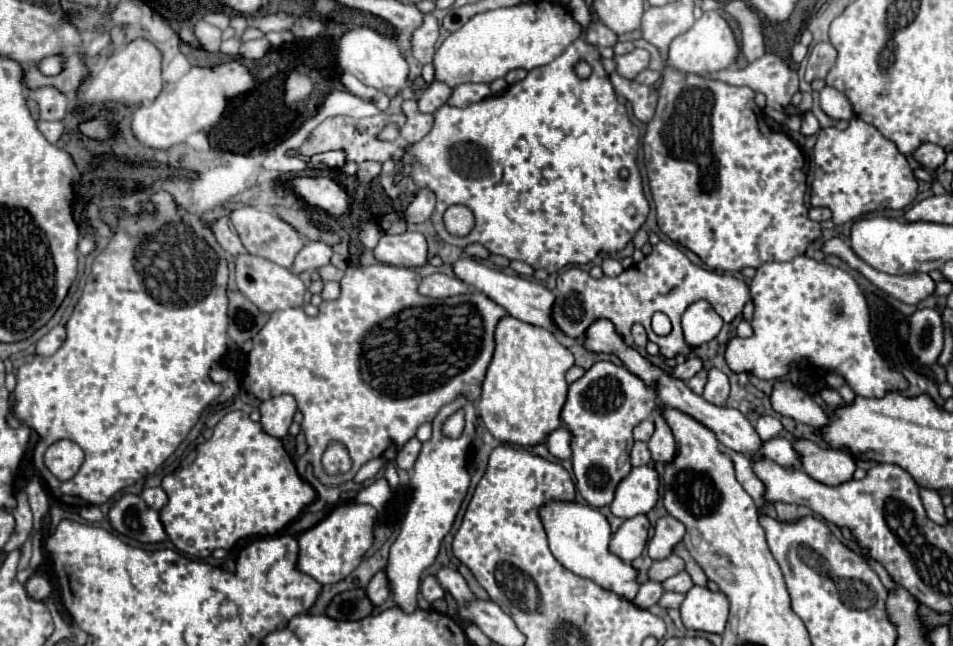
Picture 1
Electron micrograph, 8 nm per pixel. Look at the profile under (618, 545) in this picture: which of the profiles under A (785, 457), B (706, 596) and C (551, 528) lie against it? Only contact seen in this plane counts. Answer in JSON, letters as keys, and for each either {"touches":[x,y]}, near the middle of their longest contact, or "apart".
{"A":"apart","B":"apart","C":{"touches":[613,553]}}

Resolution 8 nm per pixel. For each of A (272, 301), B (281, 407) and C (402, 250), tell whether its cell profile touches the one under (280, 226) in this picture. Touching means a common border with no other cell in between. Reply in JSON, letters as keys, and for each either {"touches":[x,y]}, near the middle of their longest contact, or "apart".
{"A":{"touches":[269,260]},"B":"apart","C":"apart"}

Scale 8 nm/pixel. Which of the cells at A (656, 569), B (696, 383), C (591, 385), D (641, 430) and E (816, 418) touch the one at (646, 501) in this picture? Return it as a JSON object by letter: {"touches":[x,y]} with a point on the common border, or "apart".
{"A":"apart","B":"apart","C":{"touches":[616,485]},"D":"apart","E":"apart"}

